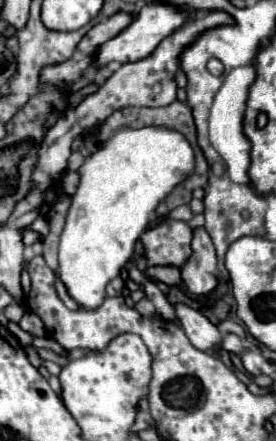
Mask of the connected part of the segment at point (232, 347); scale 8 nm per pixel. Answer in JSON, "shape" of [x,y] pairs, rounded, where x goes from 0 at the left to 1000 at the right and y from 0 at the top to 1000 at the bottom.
{"shape":[[[844,755],[815,760],[801,782],[808,782],[815,796],[837,796],[837,800],[851,800],[851,805],[873,805],[873,800],[888,796],[888,791],[880,791],[880,773],[873,773],[859,760],[844,760]]]}

